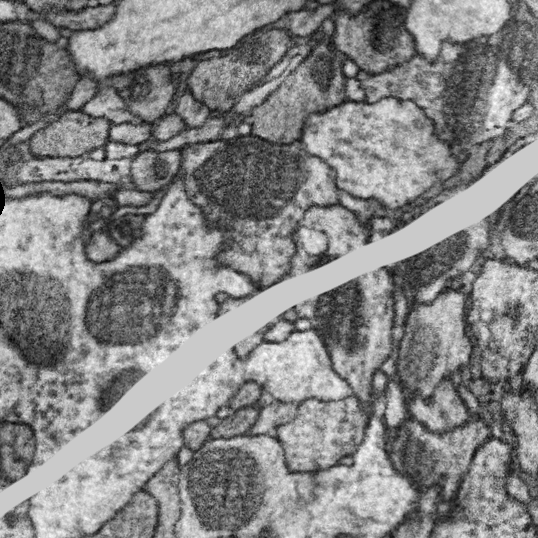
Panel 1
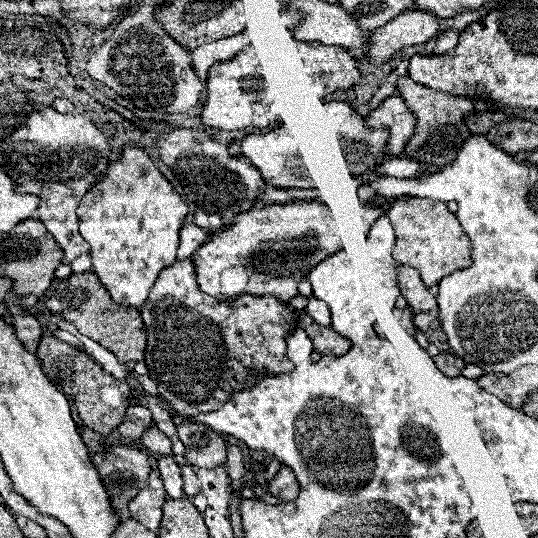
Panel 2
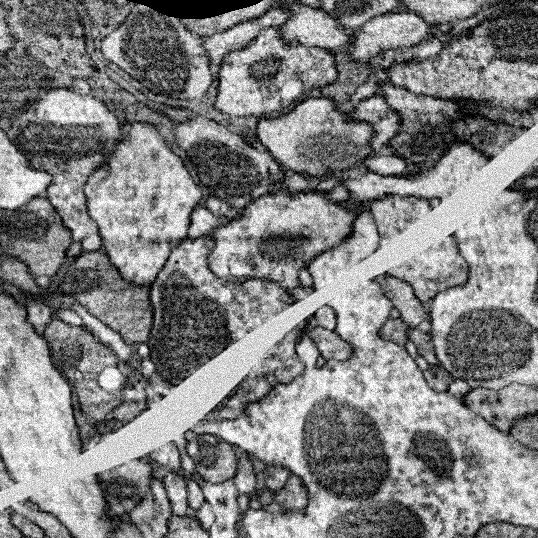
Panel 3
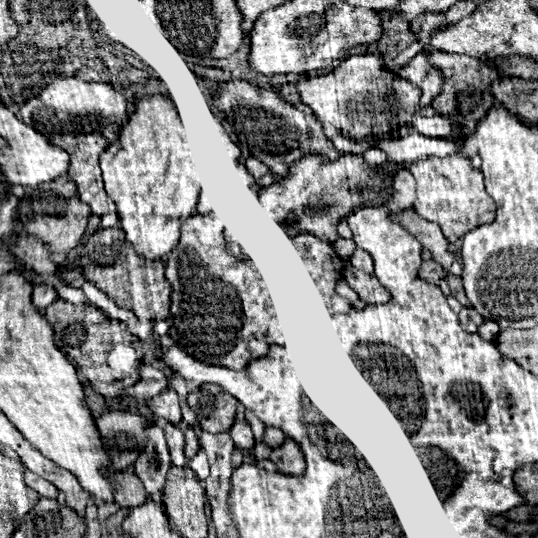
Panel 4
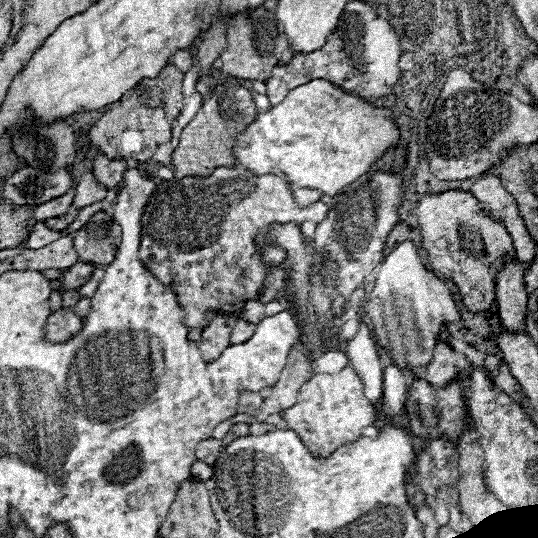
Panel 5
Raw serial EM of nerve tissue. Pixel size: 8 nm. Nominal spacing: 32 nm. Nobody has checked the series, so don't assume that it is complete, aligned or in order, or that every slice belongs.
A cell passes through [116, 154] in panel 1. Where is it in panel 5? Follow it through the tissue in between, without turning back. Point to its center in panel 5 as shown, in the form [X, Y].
[59, 224]

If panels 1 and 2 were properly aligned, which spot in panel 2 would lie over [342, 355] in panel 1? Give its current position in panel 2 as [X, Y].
[331, 242]

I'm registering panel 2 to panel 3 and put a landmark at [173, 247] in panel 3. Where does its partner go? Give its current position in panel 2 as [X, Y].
[162, 266]

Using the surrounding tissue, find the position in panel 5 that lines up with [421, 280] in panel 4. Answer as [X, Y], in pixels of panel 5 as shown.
[236, 394]

